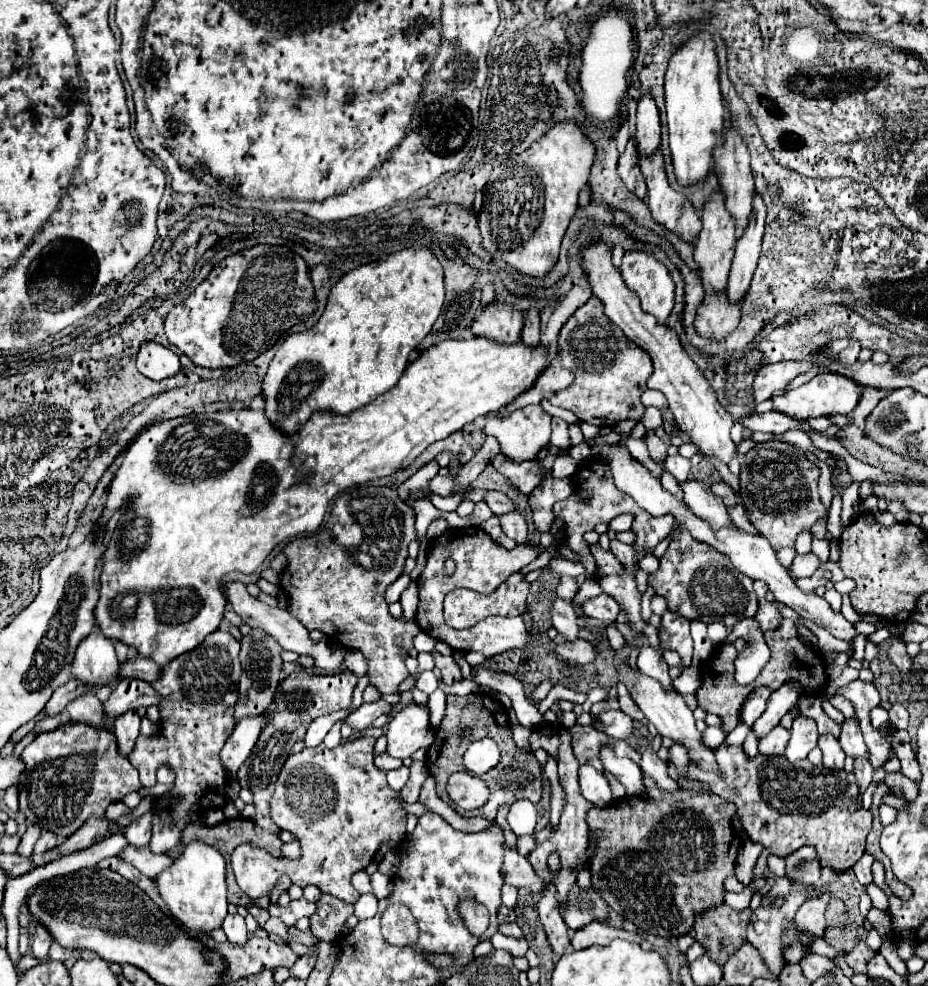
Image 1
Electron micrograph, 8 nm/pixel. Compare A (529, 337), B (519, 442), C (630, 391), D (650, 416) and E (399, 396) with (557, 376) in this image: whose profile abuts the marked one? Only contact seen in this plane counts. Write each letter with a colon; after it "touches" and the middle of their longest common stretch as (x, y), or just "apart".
A: apart
B: touches (515, 410)
C: touches (565, 369)
D: apart
E: touches (526, 389)

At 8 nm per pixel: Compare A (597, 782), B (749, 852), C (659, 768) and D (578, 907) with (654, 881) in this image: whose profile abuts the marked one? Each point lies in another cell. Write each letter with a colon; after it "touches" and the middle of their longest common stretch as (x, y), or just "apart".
A: touches (603, 807)
B: touches (736, 860)
C: touches (659, 788)
D: touches (600, 895)

